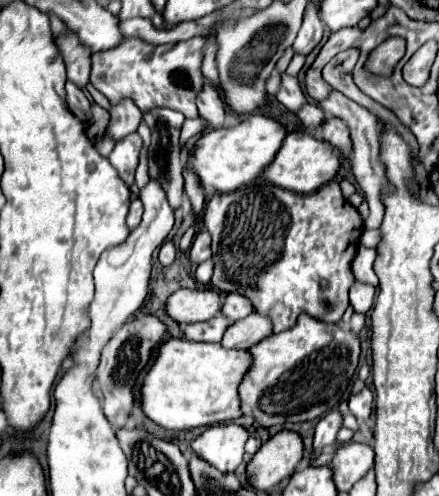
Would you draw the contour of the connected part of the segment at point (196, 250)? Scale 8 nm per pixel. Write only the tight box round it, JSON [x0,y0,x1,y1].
[190,228,212,264]

